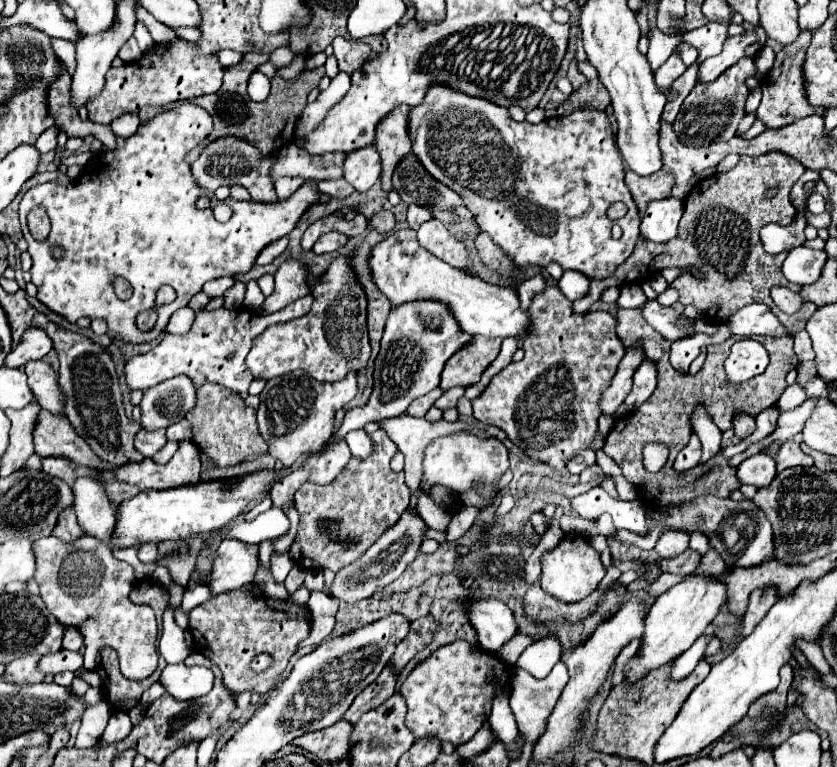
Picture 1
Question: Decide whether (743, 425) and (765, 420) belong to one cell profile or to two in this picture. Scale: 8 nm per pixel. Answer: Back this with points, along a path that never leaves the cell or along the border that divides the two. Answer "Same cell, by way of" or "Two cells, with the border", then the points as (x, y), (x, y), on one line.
Two cells, with the border (741, 440), (748, 438), (748, 436), (751, 436), (751, 434), (755, 431), (755, 429), (757, 428), (756, 419)

